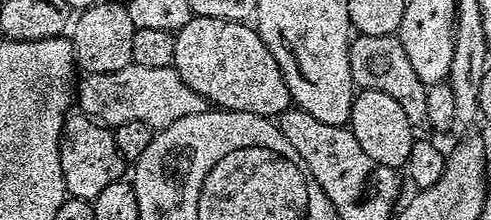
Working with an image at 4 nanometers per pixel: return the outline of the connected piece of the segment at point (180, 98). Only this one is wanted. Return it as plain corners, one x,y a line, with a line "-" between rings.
131,64
123,67
123,71
90,73
82,78
75,89
75,101
80,112
110,127
138,121
147,123
147,127
154,131
160,131
175,123
175,119
203,113
207,108
205,97
193,91
172,67

